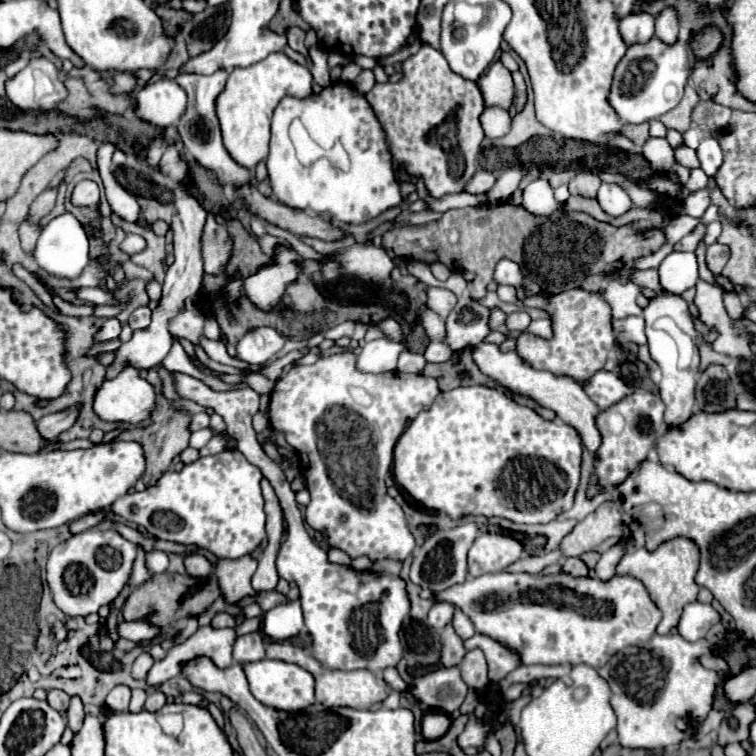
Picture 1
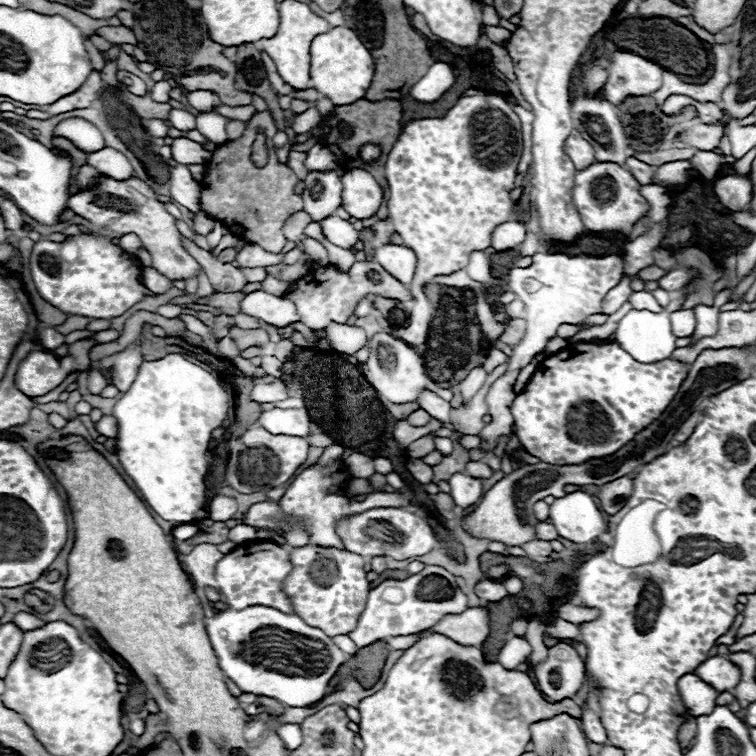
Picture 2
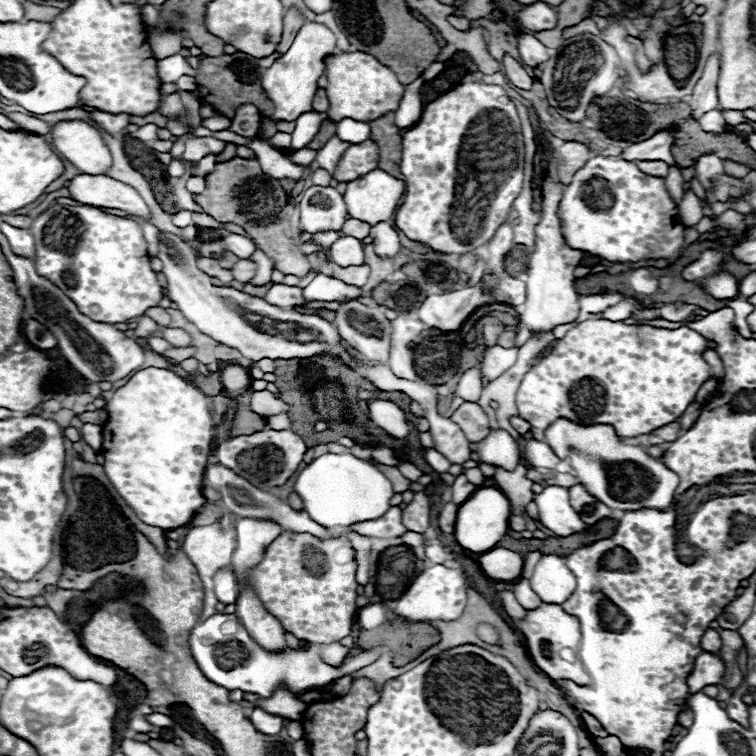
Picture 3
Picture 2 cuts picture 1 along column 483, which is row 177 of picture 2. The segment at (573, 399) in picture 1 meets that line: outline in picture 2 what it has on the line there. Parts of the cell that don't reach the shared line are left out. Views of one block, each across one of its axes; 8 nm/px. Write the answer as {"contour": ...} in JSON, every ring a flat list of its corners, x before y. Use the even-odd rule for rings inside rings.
{"contour":[[350,170,342,176,342,206,344,210,358,218,370,218,380,202,382,202,382,188,366,170]]}

